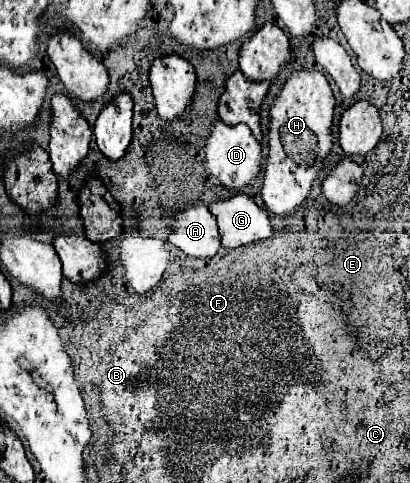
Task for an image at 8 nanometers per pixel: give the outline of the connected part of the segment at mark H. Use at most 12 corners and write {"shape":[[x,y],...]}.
{"shape":[[294,73],[270,109],[268,211],[300,207],[332,149],[334,93]]}

